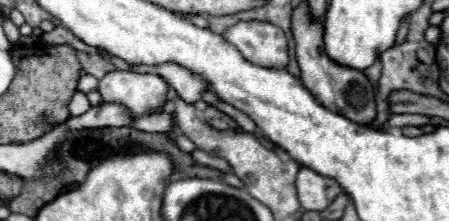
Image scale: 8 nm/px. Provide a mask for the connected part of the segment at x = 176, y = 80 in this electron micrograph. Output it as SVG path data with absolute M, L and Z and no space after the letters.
M164 64L164 66L132 66L134 72L142 72L142 74L158 74L162 76L184 102L194 104L196 100L200 100L202 90L206 88L206 84L196 78L196 74L184 70L182 66L176 64Z

